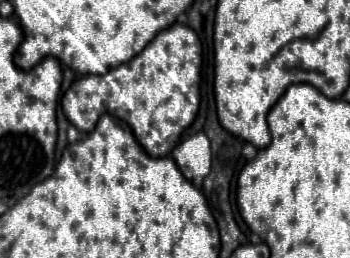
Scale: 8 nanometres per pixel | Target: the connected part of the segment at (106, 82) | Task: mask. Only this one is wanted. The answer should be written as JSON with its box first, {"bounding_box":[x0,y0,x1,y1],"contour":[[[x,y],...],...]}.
{"bounding_box":[62,23,202,157],"contour":[[[174,23],[170,29],[164,29],[162,33],[158,33],[158,37],[154,37],[154,41],[150,41],[150,45],[146,45],[144,51],[142,51],[138,57],[134,57],[132,61],[128,61],[128,63],[124,63],[124,65],[116,67],[116,69],[110,69],[106,75],[84,75],[84,77],[80,77],[78,81],[74,81],[74,85],[72,85],[72,87],[64,93],[64,97],[62,97],[62,109],[64,109],[66,117],[68,117],[68,121],[70,121],[78,131],[84,131],[84,133],[90,133],[90,129],[94,129],[94,125],[98,123],[98,117],[100,117],[100,115],[110,113],[110,115],[126,121],[126,123],[134,129],[134,135],[138,137],[138,143],[146,149],[146,153],[150,153],[150,157],[168,157],[168,155],[172,153],[174,145],[180,141],[180,135],[182,135],[182,133],[194,123],[194,119],[196,119],[196,113],[198,113],[198,107],[200,107],[200,67],[202,67],[202,45],[200,45],[198,35],[196,35],[190,27],[180,25],[180,23]]]}

